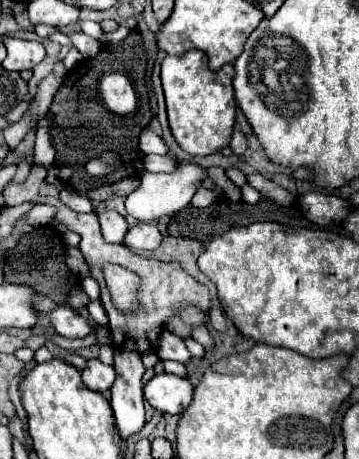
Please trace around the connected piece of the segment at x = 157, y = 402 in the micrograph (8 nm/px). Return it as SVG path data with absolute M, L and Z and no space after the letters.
M161 372L147 382L145 400L163 414L183 414L193 400L193 386L185 378Z

